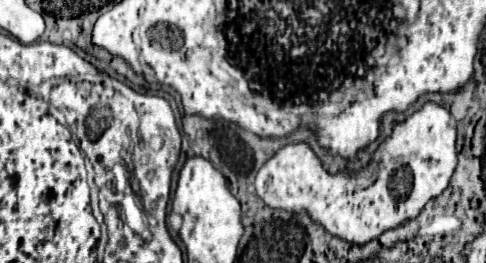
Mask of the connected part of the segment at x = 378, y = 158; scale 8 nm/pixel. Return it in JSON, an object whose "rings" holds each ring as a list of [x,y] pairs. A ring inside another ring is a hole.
{"rings":[[[428,102],[422,110],[414,112],[406,122],[394,126],[392,136],[380,144],[380,148],[374,152],[370,166],[364,168],[360,174],[332,176],[322,168],[320,160],[314,156],[308,144],[284,146],[260,168],[256,176],[256,194],[270,208],[280,208],[292,214],[306,212],[314,224],[318,222],[320,226],[324,226],[332,236],[350,242],[354,246],[364,246],[370,240],[376,240],[386,230],[400,228],[408,220],[414,220],[426,206],[426,202],[440,196],[448,188],[448,182],[456,168],[456,146],[454,146],[456,130],[450,128],[448,122],[450,122],[448,110]]]}

